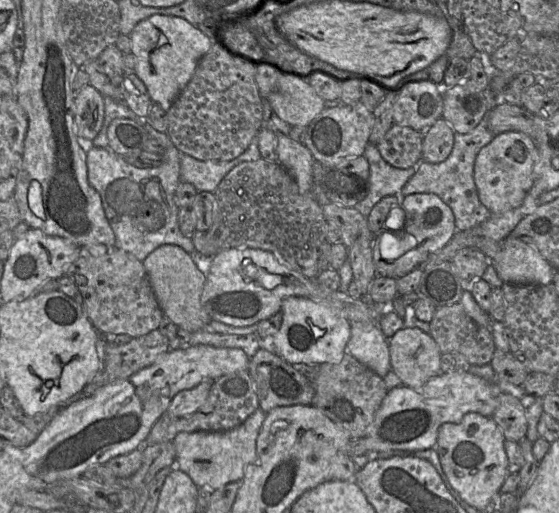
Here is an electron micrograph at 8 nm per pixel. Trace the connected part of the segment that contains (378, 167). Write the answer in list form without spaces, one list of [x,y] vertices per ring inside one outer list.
[[[368,143],[363,156],[369,164],[369,192],[367,196],[353,208],[365,217],[369,215],[374,205],[386,196],[398,198],[398,206],[404,195],[401,191],[406,182],[415,173],[416,167],[406,169],[396,168],[388,164],[381,156],[376,145]]]

